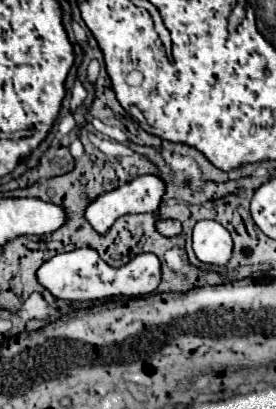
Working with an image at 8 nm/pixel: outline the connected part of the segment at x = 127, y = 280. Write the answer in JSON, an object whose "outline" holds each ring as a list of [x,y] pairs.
{"outline":[[[80,248],[44,260],[36,276],[38,282],[46,290],[50,290],[50,294],[54,294],[54,298],[64,298],[72,302],[98,300],[108,296],[144,296],[154,292],[160,284],[160,260],[154,254],[140,254],[128,264],[112,268],[98,256],[98,252],[92,252],[92,248]]]}

